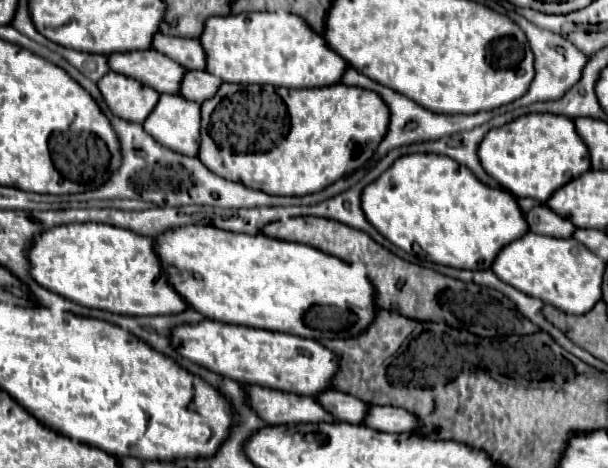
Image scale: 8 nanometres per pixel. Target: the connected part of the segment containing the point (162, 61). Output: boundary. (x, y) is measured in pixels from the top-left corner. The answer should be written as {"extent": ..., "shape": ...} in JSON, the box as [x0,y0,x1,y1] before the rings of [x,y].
{"extent":[108,50,184,94],"shape":[[[138,50],[138,52],[114,52],[108,56],[110,70],[134,78],[158,94],[178,94],[184,68],[156,50]]]}

